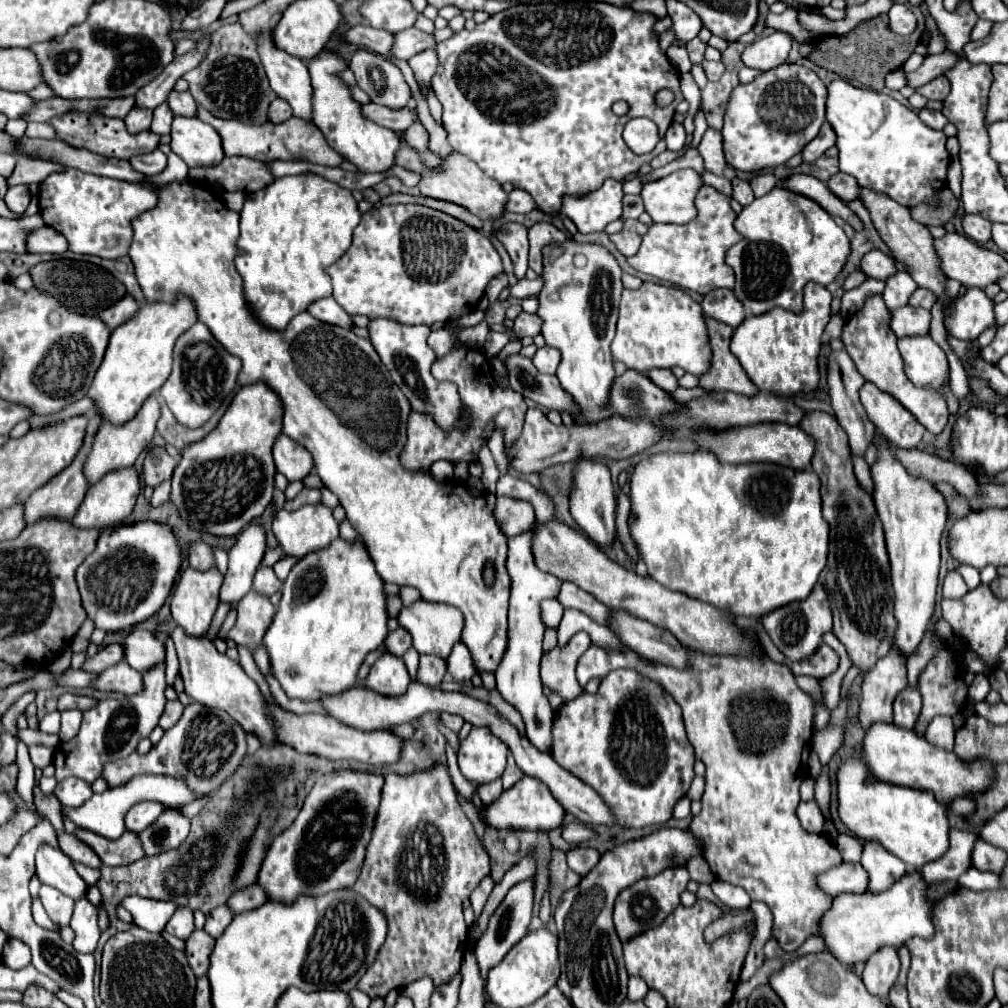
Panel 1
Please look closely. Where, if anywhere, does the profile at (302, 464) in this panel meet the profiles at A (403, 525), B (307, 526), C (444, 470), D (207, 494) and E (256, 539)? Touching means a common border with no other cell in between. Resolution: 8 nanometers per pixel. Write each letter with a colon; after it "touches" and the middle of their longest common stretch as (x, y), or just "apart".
A: touches (301, 446)
B: apart
C: apart
D: touches (272, 454)
E: apart

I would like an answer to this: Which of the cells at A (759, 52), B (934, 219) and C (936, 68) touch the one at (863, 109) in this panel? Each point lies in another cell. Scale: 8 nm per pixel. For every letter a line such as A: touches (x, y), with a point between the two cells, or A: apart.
A: apart
B: touches (931, 205)
C: apart

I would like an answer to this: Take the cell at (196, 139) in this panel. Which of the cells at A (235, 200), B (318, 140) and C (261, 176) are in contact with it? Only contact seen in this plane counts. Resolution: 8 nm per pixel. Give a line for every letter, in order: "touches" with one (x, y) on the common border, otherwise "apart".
A: apart
B: touches (216, 131)
C: touches (209, 165)

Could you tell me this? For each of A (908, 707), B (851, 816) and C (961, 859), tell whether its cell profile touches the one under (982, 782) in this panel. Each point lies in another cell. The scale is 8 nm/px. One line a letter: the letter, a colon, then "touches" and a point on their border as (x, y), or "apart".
A: touches (902, 727)
B: touches (901, 785)
C: apart

